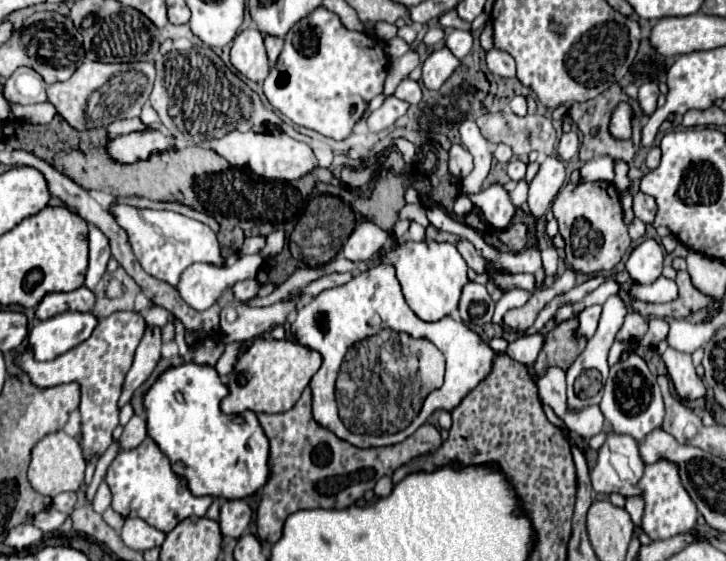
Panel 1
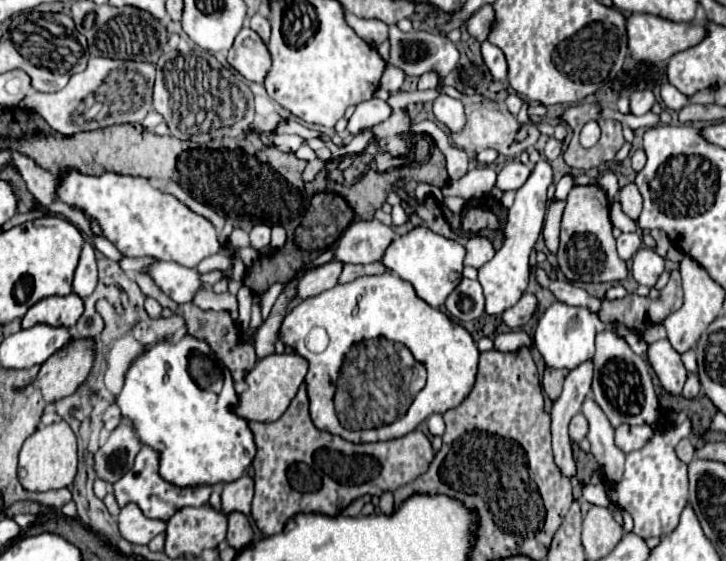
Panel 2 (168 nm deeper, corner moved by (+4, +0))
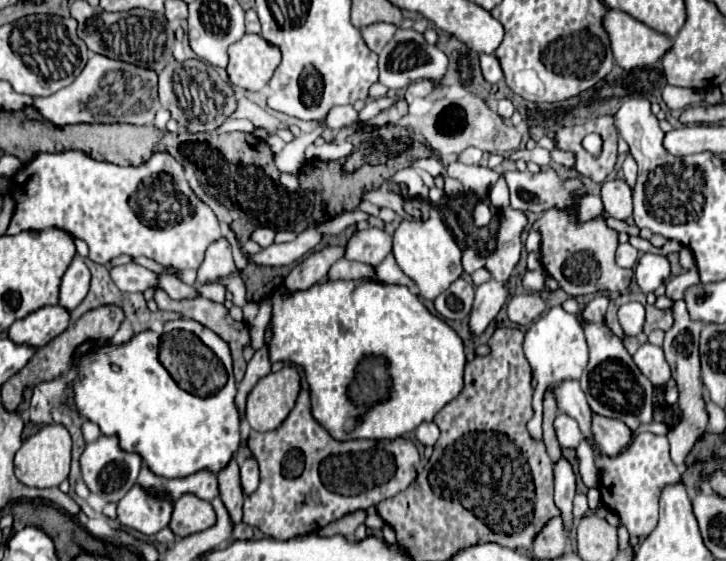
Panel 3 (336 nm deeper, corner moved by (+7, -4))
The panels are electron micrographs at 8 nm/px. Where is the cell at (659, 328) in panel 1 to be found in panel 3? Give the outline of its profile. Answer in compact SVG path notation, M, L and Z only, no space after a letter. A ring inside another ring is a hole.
M677 300L673 304L673 316L675 322L673 326L665 332L665 342L663 342L663 350L665 350L665 360L671 364L673 370L673 378L677 380L679 386L679 406L683 412L683 420L669 430L669 442L671 442L671 458L673 462L683 468L685 466L685 456L689 454L689 450L693 448L693 444L699 440L699 436L705 432L707 428L707 412L705 412L705 402L701 396L701 368L699 368L699 332L703 328L701 320L691 320L691 316L687 316L687 304L685 300Z

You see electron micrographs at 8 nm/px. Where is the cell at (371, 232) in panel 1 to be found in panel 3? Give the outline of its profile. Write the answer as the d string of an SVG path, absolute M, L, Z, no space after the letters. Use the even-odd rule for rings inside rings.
M367 228L355 232L347 246L345 258L377 266L391 252L391 236L379 228Z

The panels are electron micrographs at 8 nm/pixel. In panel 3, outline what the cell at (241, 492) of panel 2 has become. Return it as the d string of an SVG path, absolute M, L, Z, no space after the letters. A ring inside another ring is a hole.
M247 458L241 466L241 488L243 488L243 494L249 496L251 492L255 492L259 484L259 468L257 468L257 462L253 458Z

